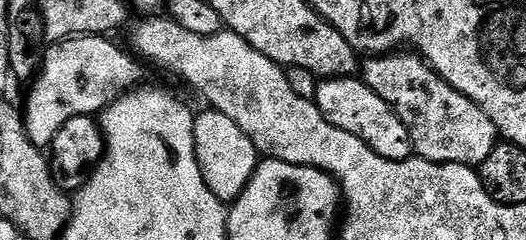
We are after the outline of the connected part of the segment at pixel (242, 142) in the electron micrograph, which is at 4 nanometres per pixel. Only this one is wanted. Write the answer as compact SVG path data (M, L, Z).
M205 111L198 113L194 119L194 150L200 167L200 175L204 175L204 183L208 183L208 191L216 195L224 203L232 203L248 187L254 170L258 168L260 154L258 149L248 139L228 115Z

